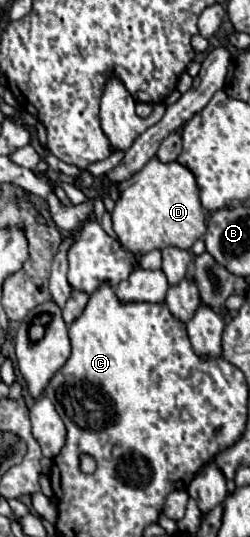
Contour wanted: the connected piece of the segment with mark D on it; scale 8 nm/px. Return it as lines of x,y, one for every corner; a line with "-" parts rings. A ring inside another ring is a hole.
157,157
131,179
119,183
119,201
115,203
111,219
121,245
139,255
165,247
189,251
207,231
205,211
199,201
199,187
193,173
177,161
161,163

